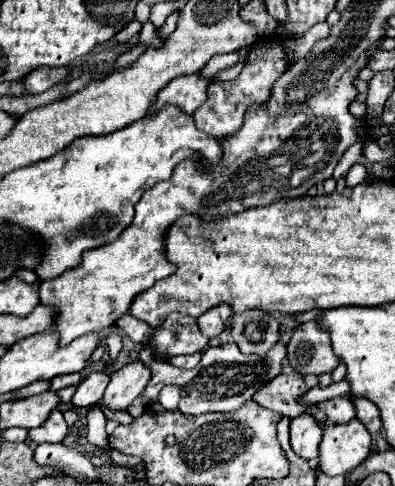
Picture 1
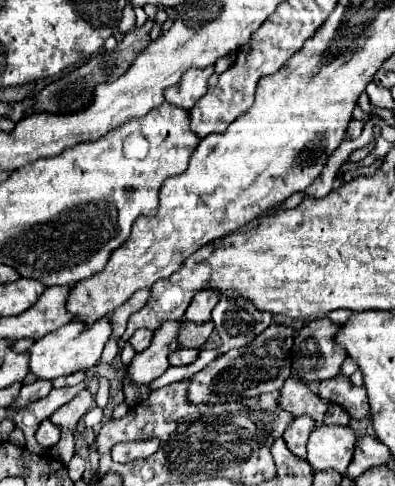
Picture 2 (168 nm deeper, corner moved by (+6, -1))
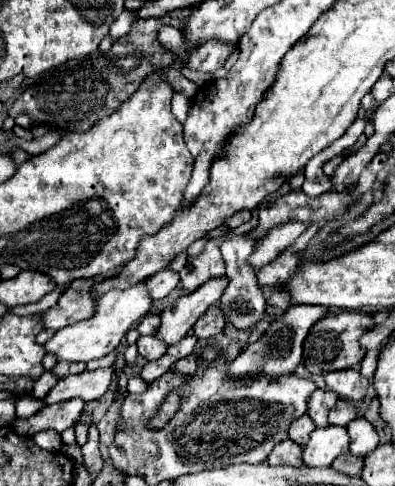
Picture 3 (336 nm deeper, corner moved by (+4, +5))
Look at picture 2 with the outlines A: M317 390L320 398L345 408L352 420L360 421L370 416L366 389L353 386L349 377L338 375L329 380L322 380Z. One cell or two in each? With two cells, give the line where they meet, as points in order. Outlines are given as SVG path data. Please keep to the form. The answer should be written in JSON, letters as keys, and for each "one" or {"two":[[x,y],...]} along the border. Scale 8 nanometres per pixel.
{"A":"one"}

